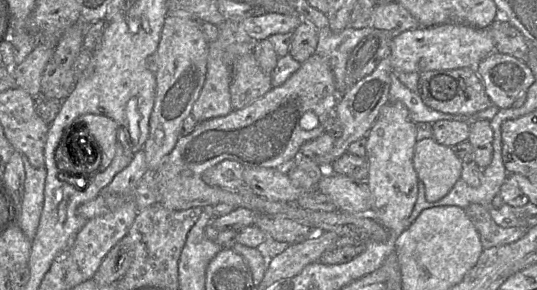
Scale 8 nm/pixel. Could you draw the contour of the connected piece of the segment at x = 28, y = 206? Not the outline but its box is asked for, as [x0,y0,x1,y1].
[18,154,47,240]

